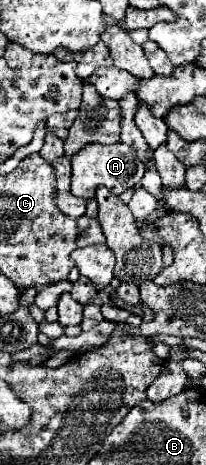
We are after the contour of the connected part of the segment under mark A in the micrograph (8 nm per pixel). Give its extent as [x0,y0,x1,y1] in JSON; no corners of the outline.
[71,143,143,201]

